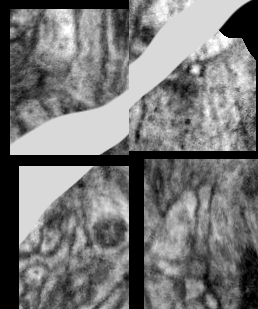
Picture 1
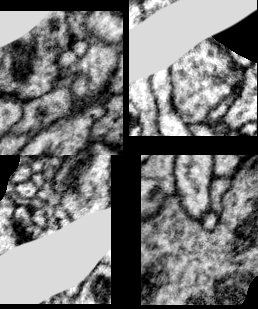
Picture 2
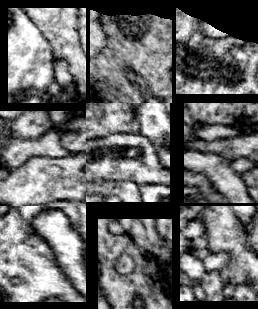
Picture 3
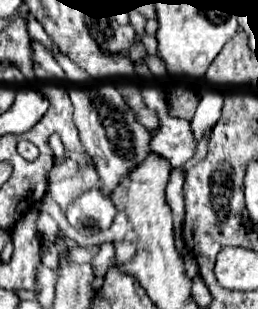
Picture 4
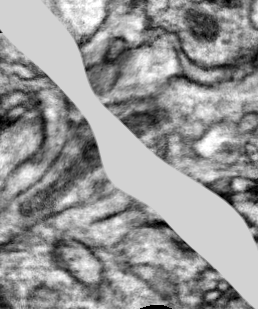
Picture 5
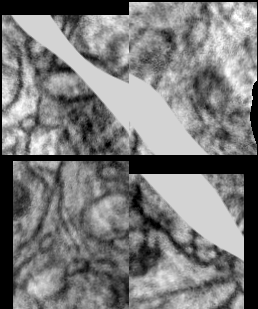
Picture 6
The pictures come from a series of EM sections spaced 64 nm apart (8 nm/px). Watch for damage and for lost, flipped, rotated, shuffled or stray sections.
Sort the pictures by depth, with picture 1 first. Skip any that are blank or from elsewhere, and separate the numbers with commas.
1, 2, 3, 4, 5, 6

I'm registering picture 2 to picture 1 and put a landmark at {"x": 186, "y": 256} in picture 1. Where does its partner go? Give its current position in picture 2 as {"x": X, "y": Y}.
{"x": 218, "y": 163}

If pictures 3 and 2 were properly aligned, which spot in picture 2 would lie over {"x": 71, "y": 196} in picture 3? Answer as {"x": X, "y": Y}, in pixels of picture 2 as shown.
{"x": 64, "y": 88}

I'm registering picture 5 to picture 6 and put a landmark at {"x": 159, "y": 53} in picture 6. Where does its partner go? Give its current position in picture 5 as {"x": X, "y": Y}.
{"x": 40, "y": 207}

